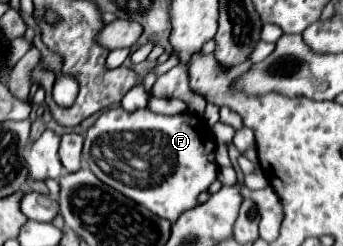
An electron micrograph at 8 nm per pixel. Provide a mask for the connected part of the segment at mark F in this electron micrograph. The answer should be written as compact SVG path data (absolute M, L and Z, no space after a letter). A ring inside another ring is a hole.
M110 108L102 112L102 116L88 128L82 160L94 172L94 176L104 184L112 186L114 190L120 190L120 194L142 204L156 216L176 222L184 210L190 210L192 206L198 204L198 194L216 180L218 164L214 160L214 152L216 152L216 142L212 134L208 132L206 124L190 112L164 116L164 114L154 114L148 108L136 112Z

